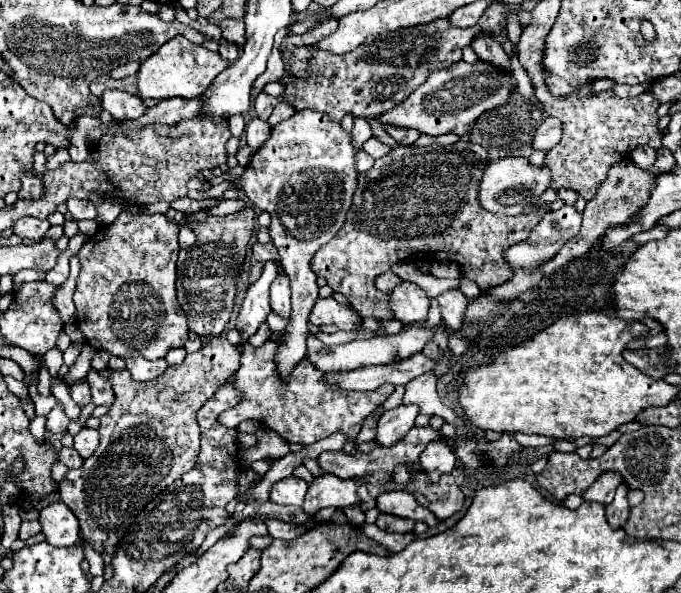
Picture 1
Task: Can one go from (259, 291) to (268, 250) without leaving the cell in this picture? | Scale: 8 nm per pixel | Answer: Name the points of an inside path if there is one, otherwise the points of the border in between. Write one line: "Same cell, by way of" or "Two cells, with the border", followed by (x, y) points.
Two cells, with the border (249, 286), (252, 285), (254, 282), (258, 281), (258, 278), (260, 278), (264, 264), (266, 262), (276, 261), (277, 263), (279, 263)

